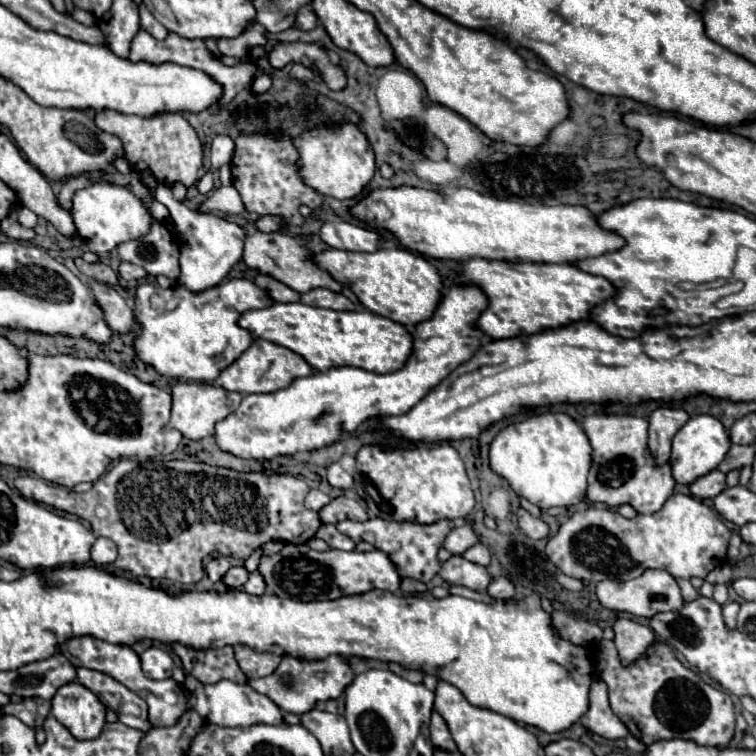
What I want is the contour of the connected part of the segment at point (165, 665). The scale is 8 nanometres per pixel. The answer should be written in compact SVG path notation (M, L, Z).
M149 647L141 653L141 667L143 673L151 679L169 679L173 673L173 659L167 651L159 647Z

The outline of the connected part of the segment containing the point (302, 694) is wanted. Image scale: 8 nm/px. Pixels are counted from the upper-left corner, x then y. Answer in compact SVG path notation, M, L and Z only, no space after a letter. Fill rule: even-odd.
M285 655L279 663L279 667L263 677L263 679L255 679L249 681L249 685L257 691L267 695L277 707L281 707L283 711L295 713L295 715L303 715L309 709L313 709L313 705L317 701L327 701L327 699L337 699L343 695L345 687L353 681L353 671L347 665L347 661L343 661L339 655L331 655L327 659L321 661L299 661L291 655Z

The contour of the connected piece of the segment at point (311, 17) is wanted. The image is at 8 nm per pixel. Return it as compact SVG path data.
M307 5L307 7L301 7L301 9L297 11L297 23L299 23L305 31L309 31L309 29L315 29L315 27L317 27L319 19L317 19L317 15L313 13L313 9Z

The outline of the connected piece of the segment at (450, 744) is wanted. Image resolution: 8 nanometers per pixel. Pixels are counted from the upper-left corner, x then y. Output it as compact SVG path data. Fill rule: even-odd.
M433 711L433 715L431 715L431 741L435 747L439 747L443 751L457 751L457 745L451 739L451 733L447 729L447 723L443 721L443 717L437 711Z

